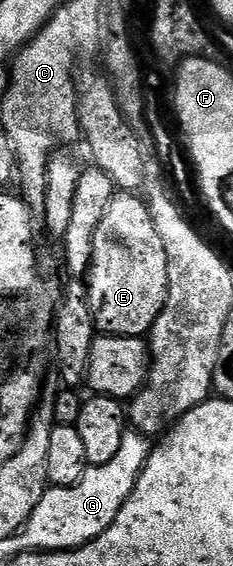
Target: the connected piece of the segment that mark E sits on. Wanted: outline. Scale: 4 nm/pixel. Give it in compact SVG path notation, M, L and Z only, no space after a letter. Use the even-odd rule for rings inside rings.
M118 191L111 206L107 206L107 214L103 214L103 222L99 222L95 230L87 277L87 295L93 323L101 334L144 337L152 328L155 318L159 318L169 297L167 250L163 250L163 238L159 238L159 230L155 230L149 205L140 195Z

